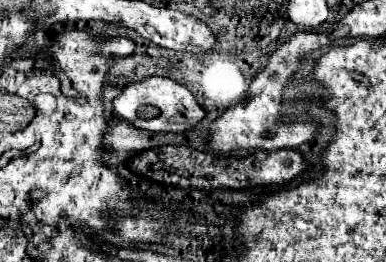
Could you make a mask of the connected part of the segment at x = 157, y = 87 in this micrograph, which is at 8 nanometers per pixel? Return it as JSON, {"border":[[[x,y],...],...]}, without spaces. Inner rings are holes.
{"border":[[[149,77],[139,83],[129,83],[123,89],[123,93],[113,101],[113,105],[115,105],[115,113],[119,117],[123,117],[123,119],[131,121],[135,127],[147,129],[151,133],[185,133],[189,129],[195,129],[205,117],[205,109],[201,109],[201,105],[197,103],[197,99],[193,97],[193,93],[189,89],[185,89],[183,85],[179,85],[171,79],[163,79],[163,77]],[[145,105],[157,107],[159,115],[149,121],[139,117],[139,109],[143,109]],[[177,115],[181,117],[181,121],[173,121]]]}

